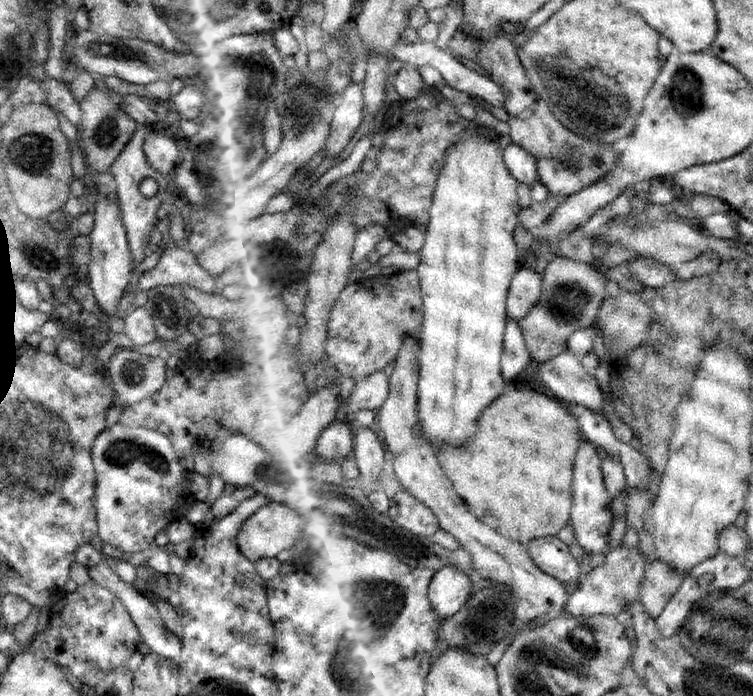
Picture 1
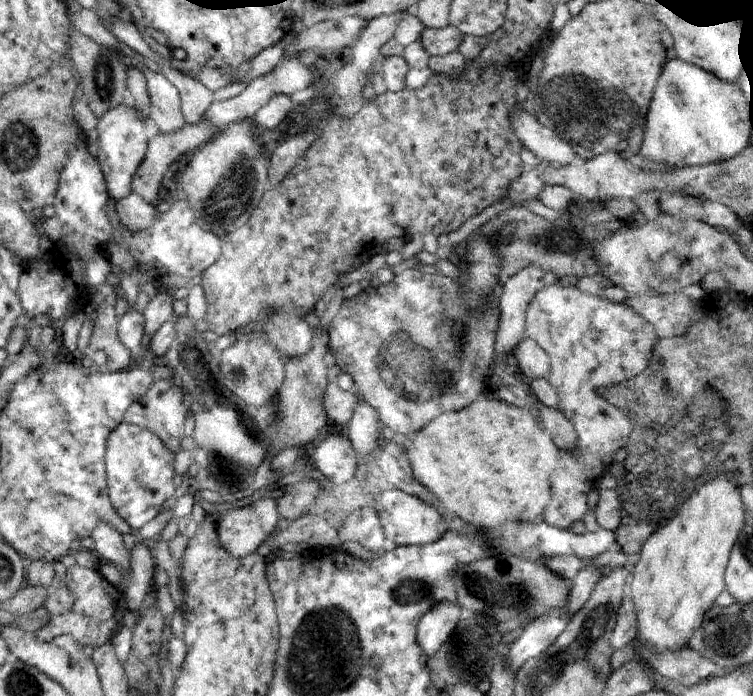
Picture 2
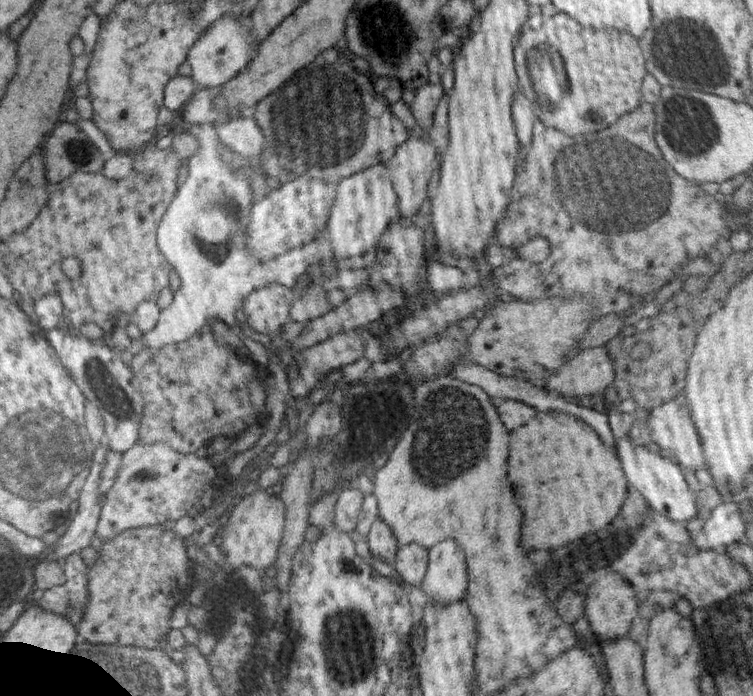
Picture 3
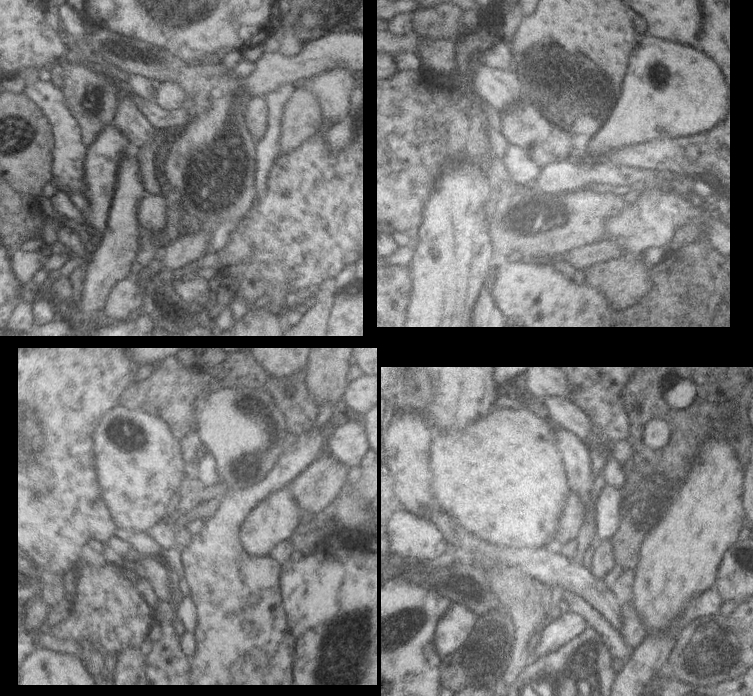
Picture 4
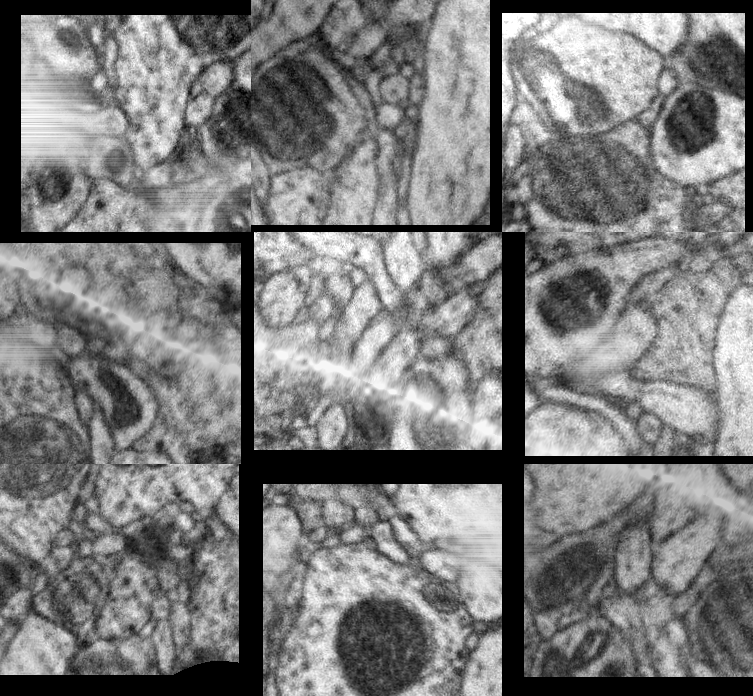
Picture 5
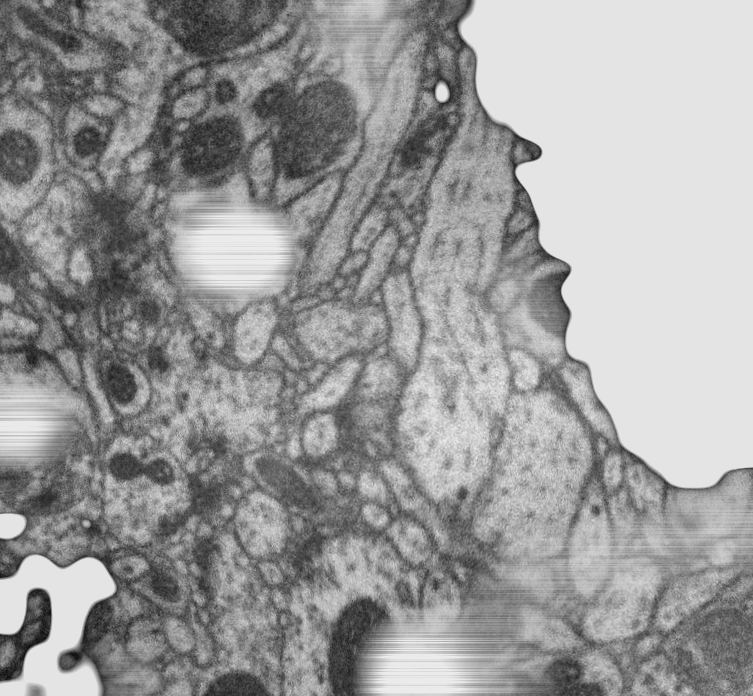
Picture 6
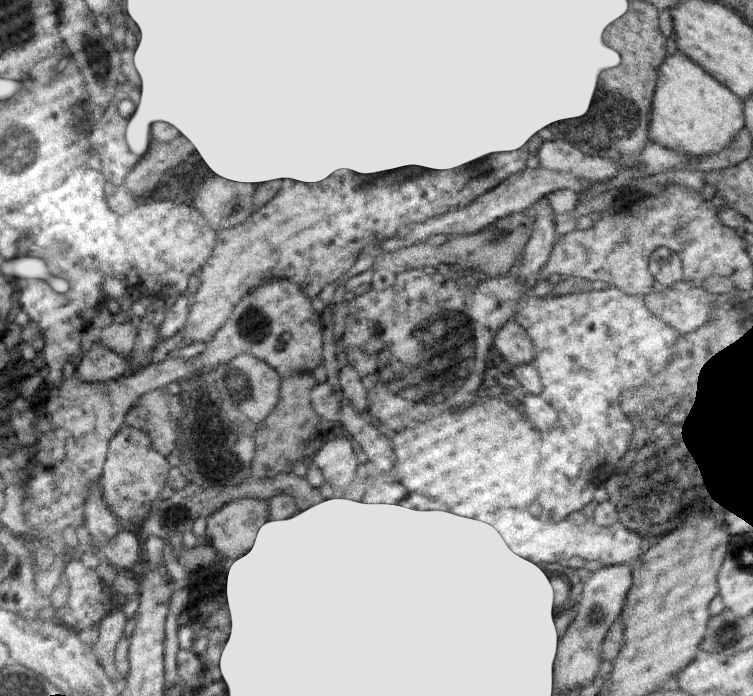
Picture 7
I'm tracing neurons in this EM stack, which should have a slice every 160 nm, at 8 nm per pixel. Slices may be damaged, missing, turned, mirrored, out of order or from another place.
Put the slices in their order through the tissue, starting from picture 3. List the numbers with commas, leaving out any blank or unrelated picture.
3, 5, 6, 1, 4, 2, 7

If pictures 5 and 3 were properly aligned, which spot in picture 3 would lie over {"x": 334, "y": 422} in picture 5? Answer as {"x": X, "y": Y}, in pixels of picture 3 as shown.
{"x": 327, "y": 427}

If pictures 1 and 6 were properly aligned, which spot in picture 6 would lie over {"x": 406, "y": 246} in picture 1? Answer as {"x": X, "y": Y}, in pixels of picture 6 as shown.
{"x": 395, "y": 253}

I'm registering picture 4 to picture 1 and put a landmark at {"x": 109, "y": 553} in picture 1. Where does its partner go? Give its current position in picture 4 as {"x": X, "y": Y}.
{"x": 115, "y": 540}

